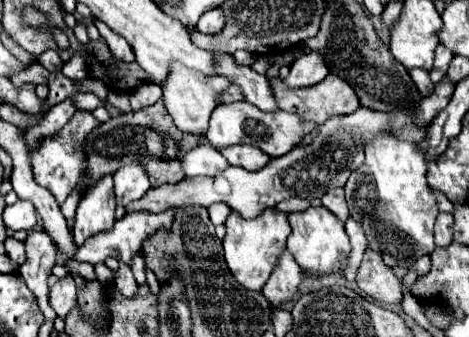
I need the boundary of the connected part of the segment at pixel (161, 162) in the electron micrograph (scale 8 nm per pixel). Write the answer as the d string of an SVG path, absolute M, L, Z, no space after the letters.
M157 101L147 109L121 113L119 117L101 123L97 129L93 129L87 135L85 151L87 151L89 175L105 177L105 173L115 173L119 167L129 165L131 161L139 161L147 169L151 187L159 187L165 183L179 183L185 179L185 173L181 167L183 157L199 143L201 143L201 137L177 129L167 109L163 107L163 101Z

